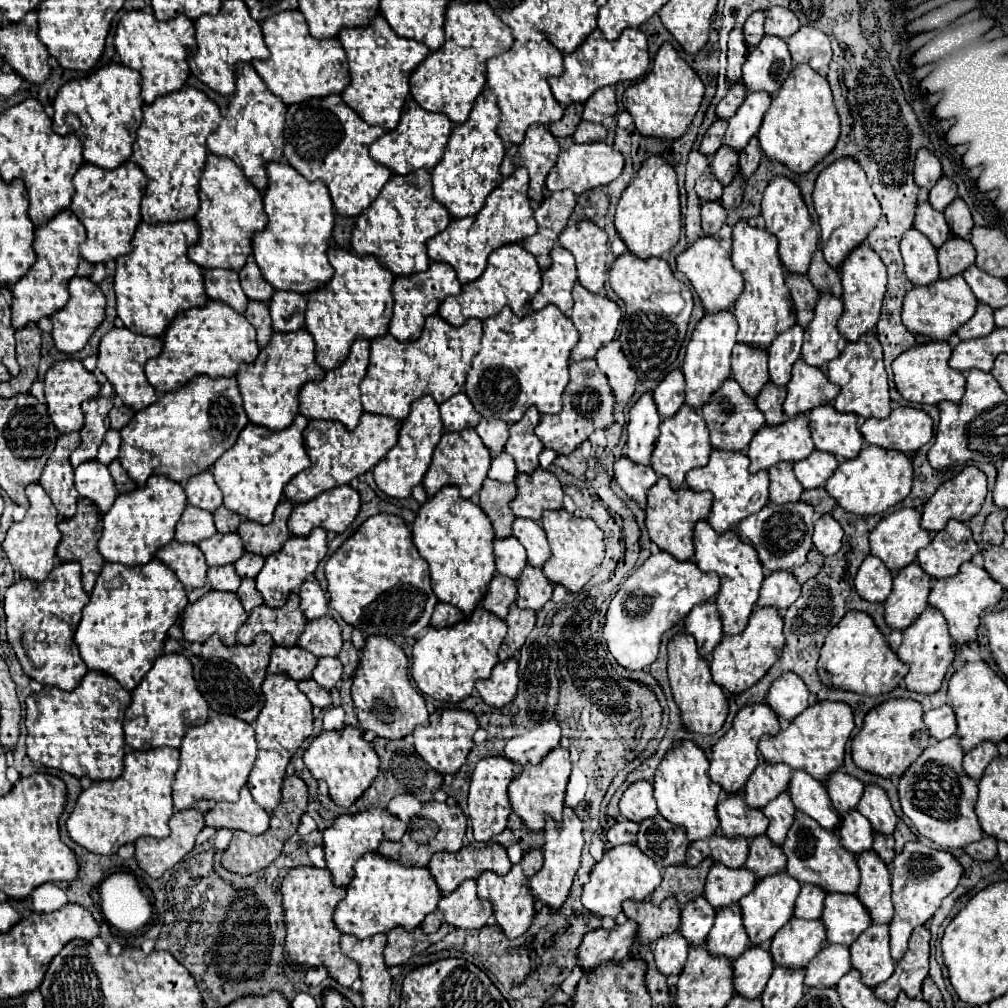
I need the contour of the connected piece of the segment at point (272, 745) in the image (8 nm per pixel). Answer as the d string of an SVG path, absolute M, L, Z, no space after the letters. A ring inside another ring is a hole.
M269 674L263 682L263 694L265 706L261 708L253 724L257 732L259 754L255 760L255 768L249 776L247 788L259 806L263 806L267 812L273 812L281 800L281 784L289 760L299 750L299 746L313 736L313 706L297 688L297 682L285 674Z

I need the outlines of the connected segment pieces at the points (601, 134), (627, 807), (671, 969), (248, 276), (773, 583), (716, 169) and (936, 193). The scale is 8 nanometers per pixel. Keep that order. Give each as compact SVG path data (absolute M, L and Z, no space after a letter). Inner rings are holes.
M581 122L573 134L573 140L579 144L587 144L587 142L601 142L607 138L607 130L601 124L591 124L591 122Z
M645 780L631 784L619 802L619 810L623 818L637 824L641 824L647 818L655 818L657 804L653 798L653 786Z
M679 932L663 936L653 946L653 956L659 972L665 976L679 976L687 960L687 940L683 940Z
M249 256L245 268L239 272L239 280L241 280L241 288L247 294L249 300L257 300L257 302L269 302L273 296L273 286L267 284L259 272L259 266L255 264L255 258Z
M771 572L763 580L757 606L761 606L761 608L771 606L781 612L799 598L799 592L801 592L801 586L799 586L799 582L795 582L791 572Z
M721 146L719 152L715 154L713 162L711 162L711 172L713 176L723 184L731 184L731 180L735 178L735 174L739 172L739 166L737 166L737 154L731 154L729 148Z
M943 176L935 184L935 188L929 192L929 204L939 212L943 212L947 208L947 204L951 204L951 200L955 200L955 198L957 198L957 186L947 176Z

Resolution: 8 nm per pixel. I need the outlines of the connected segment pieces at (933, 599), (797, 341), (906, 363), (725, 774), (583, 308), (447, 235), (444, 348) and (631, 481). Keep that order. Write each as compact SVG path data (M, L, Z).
M967 562L961 566L959 574L943 578L943 580L935 580L931 586L927 602L929 602L929 606L937 608L943 614L943 618L947 620L953 644L955 646L967 646L971 642L977 642L977 626L981 620L981 614L987 608L997 606L1001 596L1003 596L1003 586L997 584L987 574L987 570L975 566L973 562Z
M797 324L795 328L779 334L769 346L769 380L773 384L787 386L791 380L791 368L801 354L803 344L803 328Z
M929 342L919 344L897 356L893 362L893 380L897 386L897 392L907 400L915 404L931 404L937 406L943 400L959 404L963 392L965 392L965 376L949 366L951 348L947 342Z
M751 704L747 708L741 708L741 712L733 720L731 730L713 746L709 778L713 782L717 782L727 794L741 792L745 788L751 772L759 764L757 744L759 744L761 736L765 736L765 734L775 736L777 732L779 732L779 718L767 704Z
M581 284L573 288L573 302L569 318L579 330L579 342L571 352L571 360L595 358L599 348L615 338L621 308L605 296L591 294Z
M517 168L509 178L505 178L487 198L483 212L479 212L477 216L471 218L459 218L459 220L451 220L449 228L439 232L437 236L433 236L427 242L427 254L431 260L437 262L447 262L453 266L453 270L457 272L457 278L461 280L461 284L469 284L473 280L477 280L487 264L487 256L505 246L505 244L515 244L525 240L527 236L537 232L537 224L533 218L533 210L531 210L531 202L527 198L527 184L529 184L529 176L525 168Z
M433 314L425 320L423 334L415 342L399 342L391 334L375 338L367 374L361 382L361 404L365 412L405 420L411 402L419 396L429 394L437 404L443 404L443 400L461 392L471 358L479 350L481 332L481 320L477 318L471 318L457 328Z
M623 456L615 462L615 482L627 498L635 500L637 506L645 510L647 490L657 482L657 474L649 466L637 466Z

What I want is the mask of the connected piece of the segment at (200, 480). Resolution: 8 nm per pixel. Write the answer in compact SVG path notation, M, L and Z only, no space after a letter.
M203 472L201 476L193 476L183 484L183 490L187 494L187 504L207 510L207 512L215 512L221 506L221 490L213 480L211 472Z

